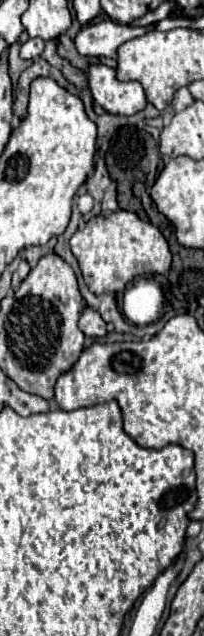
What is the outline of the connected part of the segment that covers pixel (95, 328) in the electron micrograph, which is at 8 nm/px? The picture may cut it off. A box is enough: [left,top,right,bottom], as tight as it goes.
[78,307,108,337]

